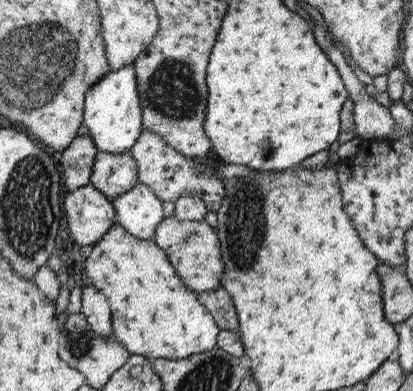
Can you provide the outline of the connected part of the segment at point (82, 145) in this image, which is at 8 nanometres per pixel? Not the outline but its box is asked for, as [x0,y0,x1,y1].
[59,134,97,190]

